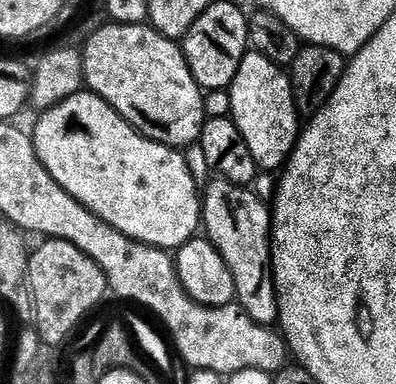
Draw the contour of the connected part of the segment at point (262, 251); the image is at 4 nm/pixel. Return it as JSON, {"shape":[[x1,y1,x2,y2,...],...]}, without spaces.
{"shape":[[219,177,213,178,214,181,209,185,208,188,203,188,202,191,202,231,206,236,209,243,213,243,214,246,218,249,218,253,222,257,222,261,226,261,226,265,230,269,230,273,234,277,234,285,236,286,236,298,235,302,245,311,246,314,254,321,258,321,258,325,263,327,272,327,273,324,277,322,280,318,280,307,274,301,274,285,269,279,270,268,272,266,272,212,270,210,269,204,266,202,263,203,258,196,255,195,255,190,249,189,247,187,239,187,234,185,230,181,221,179]]}

